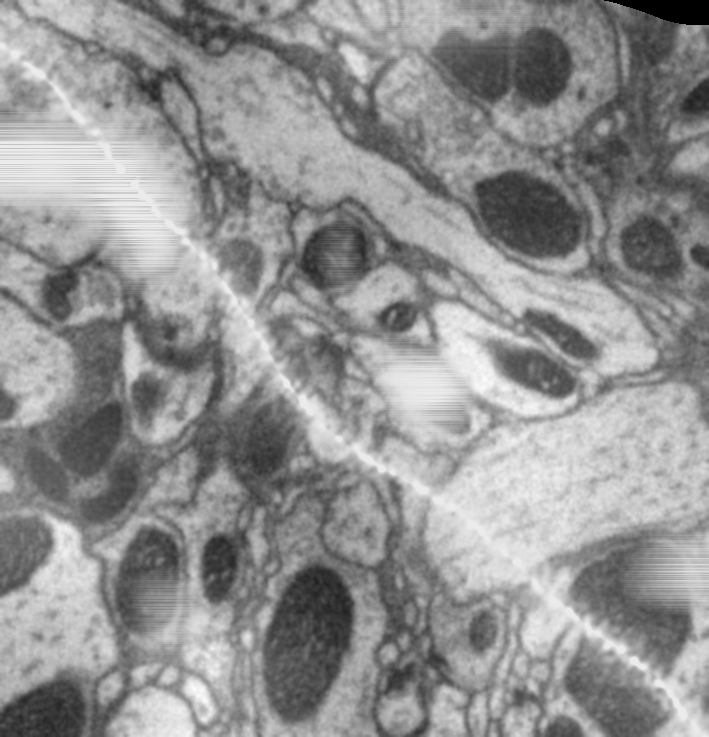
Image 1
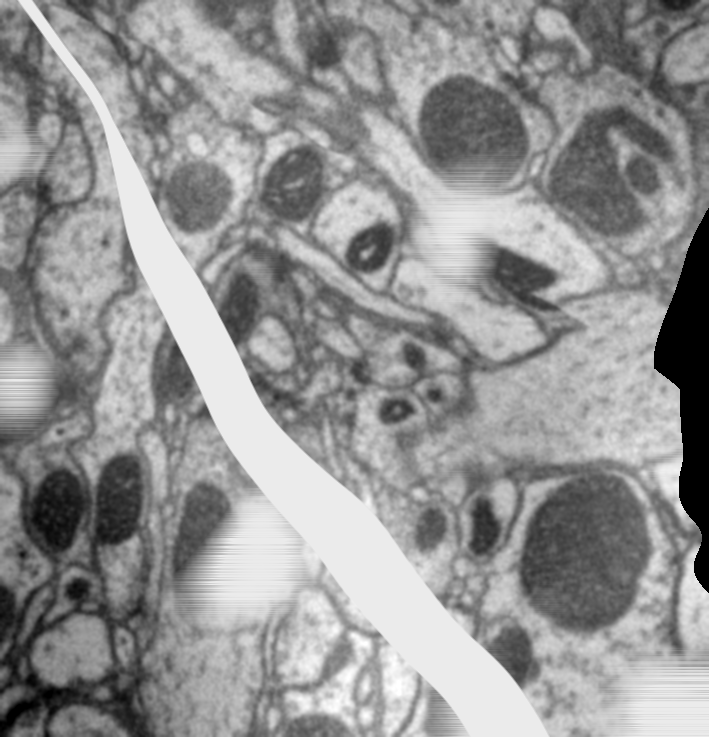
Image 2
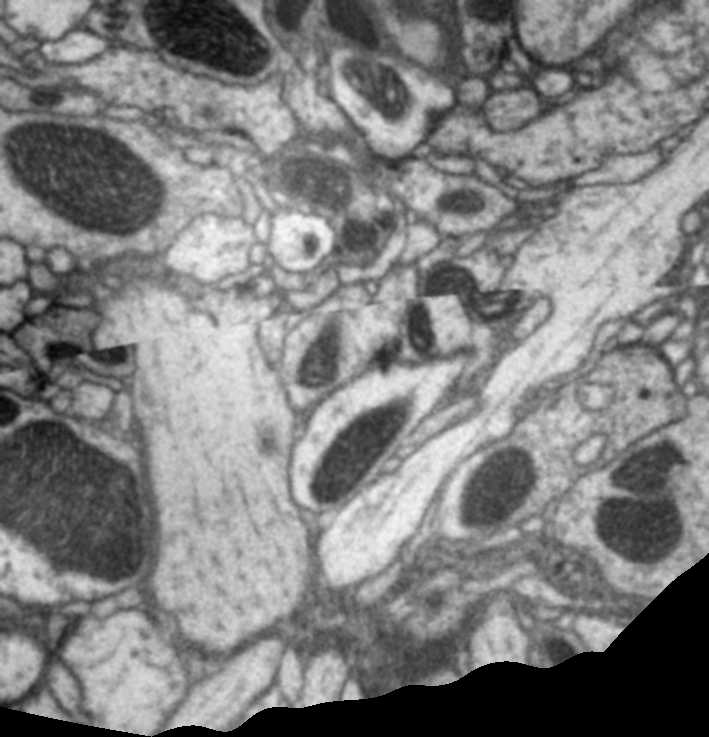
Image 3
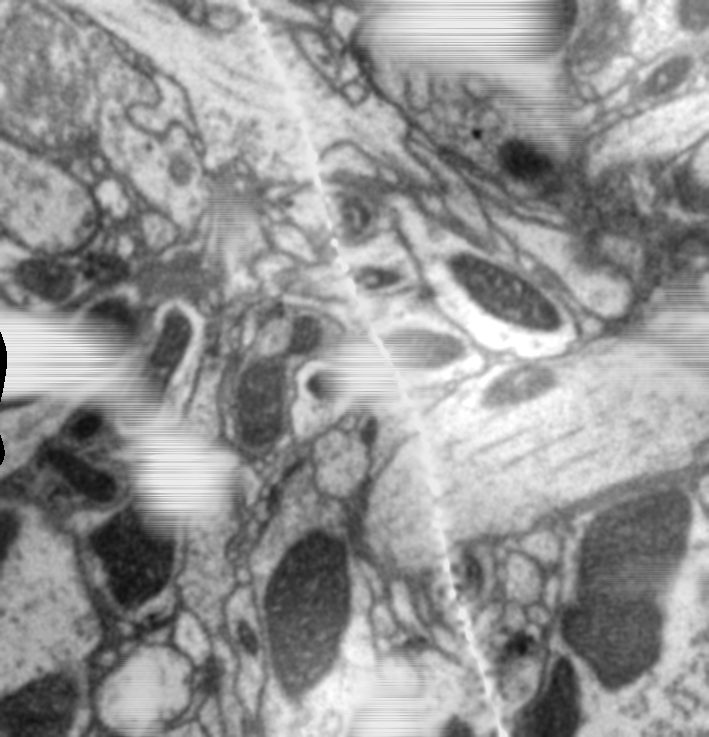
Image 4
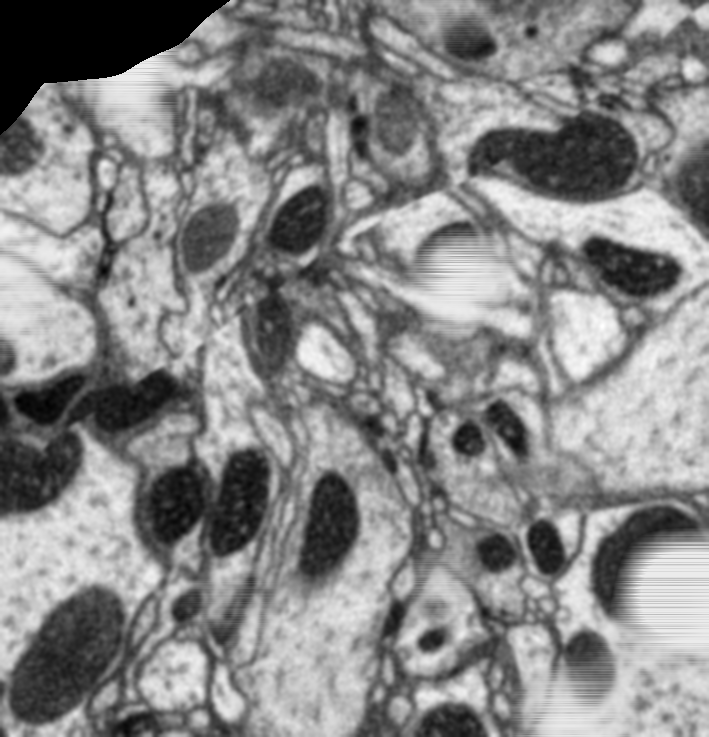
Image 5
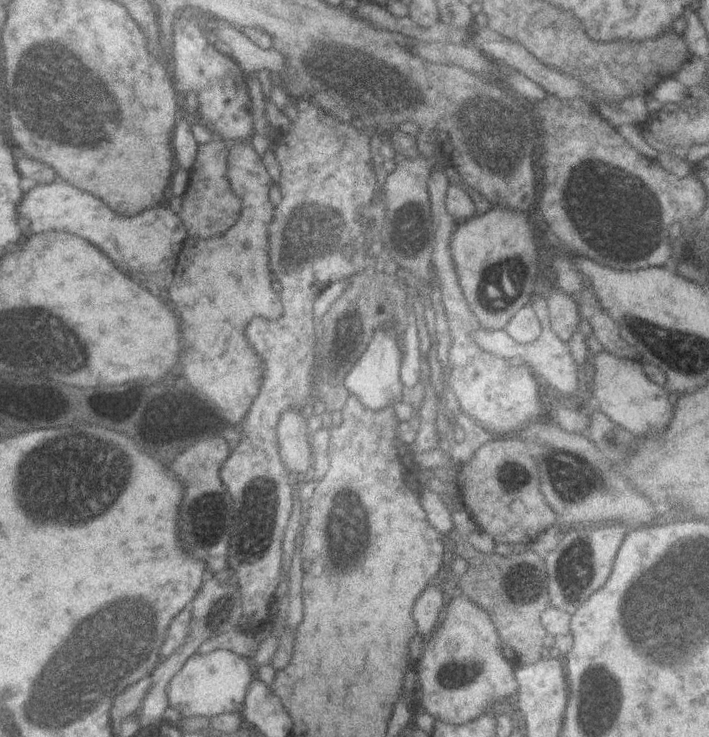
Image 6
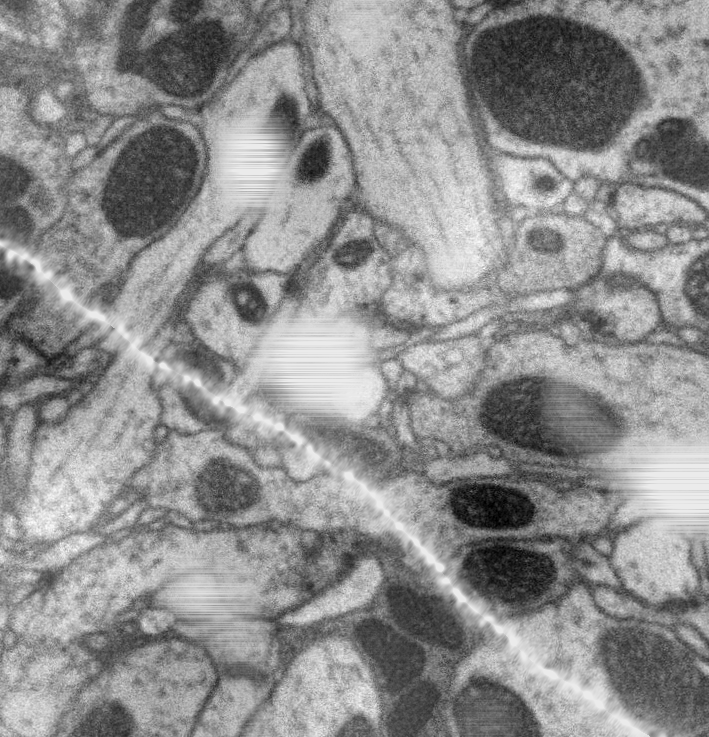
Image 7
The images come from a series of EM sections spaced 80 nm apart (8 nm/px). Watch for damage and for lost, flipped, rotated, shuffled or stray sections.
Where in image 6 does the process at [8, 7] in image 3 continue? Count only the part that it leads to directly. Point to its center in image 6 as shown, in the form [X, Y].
[209, 685]

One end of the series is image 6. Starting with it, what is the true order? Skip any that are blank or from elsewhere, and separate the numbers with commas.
6, 5, 2, 7, 1, 3, 4

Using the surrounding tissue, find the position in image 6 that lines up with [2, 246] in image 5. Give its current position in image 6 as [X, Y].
[69, 230]

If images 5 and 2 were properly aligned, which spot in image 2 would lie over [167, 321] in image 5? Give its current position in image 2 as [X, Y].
[108, 305]

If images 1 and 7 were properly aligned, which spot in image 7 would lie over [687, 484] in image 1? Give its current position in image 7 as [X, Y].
[413, 22]

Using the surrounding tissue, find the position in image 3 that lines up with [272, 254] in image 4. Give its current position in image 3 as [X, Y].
[441, 227]

